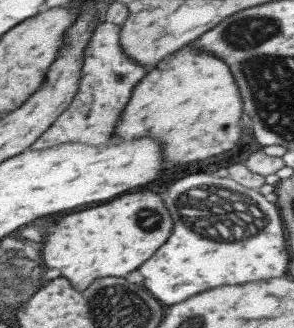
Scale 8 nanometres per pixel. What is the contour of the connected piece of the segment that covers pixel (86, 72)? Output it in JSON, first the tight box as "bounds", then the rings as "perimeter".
{"bounds":[28,22,148,149],"perimeter":[[[102,22],[95,27],[81,59],[80,81],[68,107],[48,126],[40,137],[28,147],[46,149],[59,143],[102,143],[112,135],[120,112],[129,100],[133,87],[142,79],[148,68],[129,59],[119,46],[119,25]]]}

